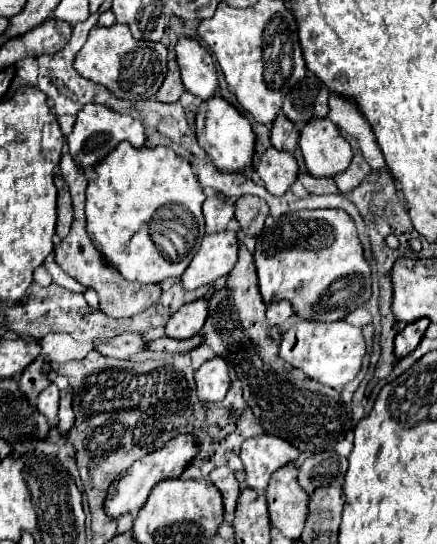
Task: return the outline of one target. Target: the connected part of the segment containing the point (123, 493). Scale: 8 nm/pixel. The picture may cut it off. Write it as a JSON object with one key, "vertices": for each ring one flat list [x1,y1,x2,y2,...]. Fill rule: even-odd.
{"vertices":[[178,435,176,439,170,439,162,449,156,449,154,453,148,453,146,457,142,457,140,461,136,461,136,463,120,477,120,481,114,483,112,489,108,491,106,501,104,501,104,511,106,511,106,515,112,517,112,519,122,517,124,513,136,515,136,513,144,507,144,503,146,503,150,491,156,487,156,483,160,483,160,481,164,481,164,479,178,479,180,473,184,471,184,467,188,465,188,461,190,461,194,455,196,455,196,445,192,443,192,439,188,439,188,435]]}

